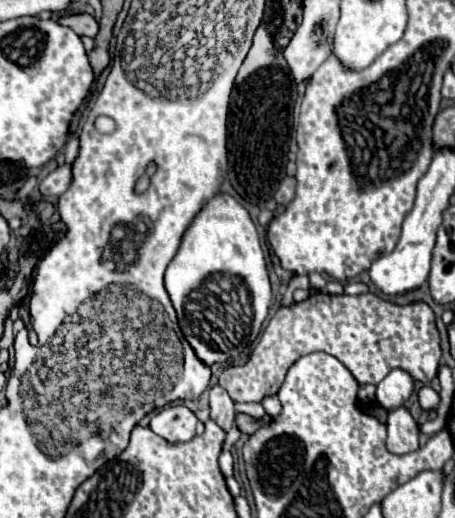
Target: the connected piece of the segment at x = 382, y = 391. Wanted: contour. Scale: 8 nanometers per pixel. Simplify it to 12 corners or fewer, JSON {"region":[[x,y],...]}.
{"region":[[396,368],[378,384],[376,400],[386,410],[402,406],[414,378]]}

